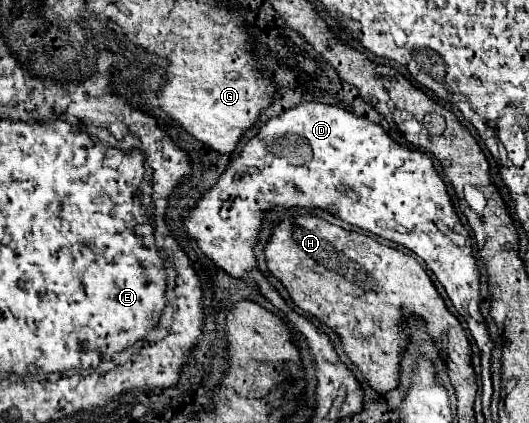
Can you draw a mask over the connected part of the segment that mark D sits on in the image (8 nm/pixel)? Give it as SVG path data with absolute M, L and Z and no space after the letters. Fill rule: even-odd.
M314 101L284 109L258 129L216 185L186 211L182 223L200 251L222 271L236 279L254 281L274 307L288 307L258 271L252 249L262 213L274 205L284 209L320 207L350 225L408 247L424 259L444 285L456 311L466 319L472 337L488 337L478 309L480 273L472 257L470 235L462 227L446 185L426 153L398 145L380 125L364 117ZM224 201L226 217L220 215ZM440 229L448 229L448 235ZM468 311L472 311L472 317Z

